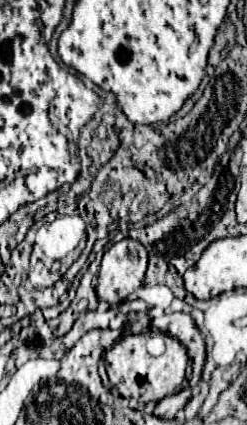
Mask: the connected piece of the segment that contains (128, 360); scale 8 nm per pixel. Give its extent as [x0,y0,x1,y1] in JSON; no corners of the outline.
[103,332,189,406]

